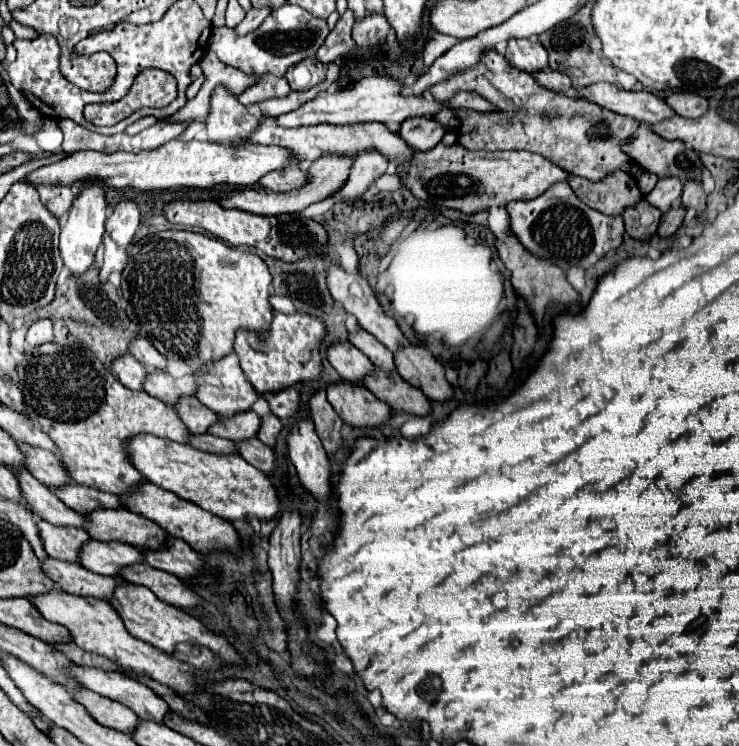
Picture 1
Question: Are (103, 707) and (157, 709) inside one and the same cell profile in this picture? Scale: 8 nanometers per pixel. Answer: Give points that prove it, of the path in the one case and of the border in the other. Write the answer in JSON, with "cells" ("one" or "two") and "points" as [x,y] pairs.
{"cells":"two","points":[[84,689],[89,689],[98,695],[118,700],[121,704],[129,706],[140,720]]}

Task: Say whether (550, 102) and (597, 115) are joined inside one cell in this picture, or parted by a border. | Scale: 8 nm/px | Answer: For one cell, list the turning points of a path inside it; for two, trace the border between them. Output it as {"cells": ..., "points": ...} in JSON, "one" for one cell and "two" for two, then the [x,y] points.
{"cells":"one","points":[[573,107]]}

